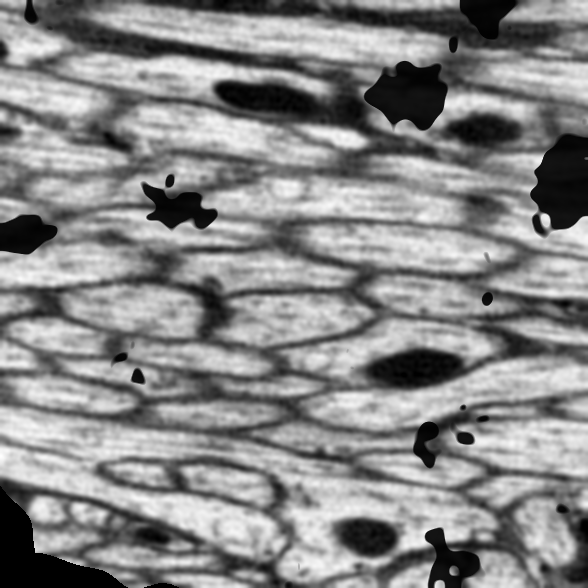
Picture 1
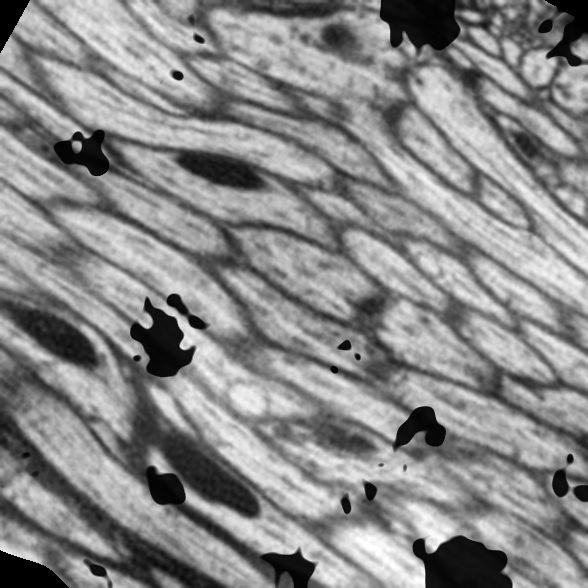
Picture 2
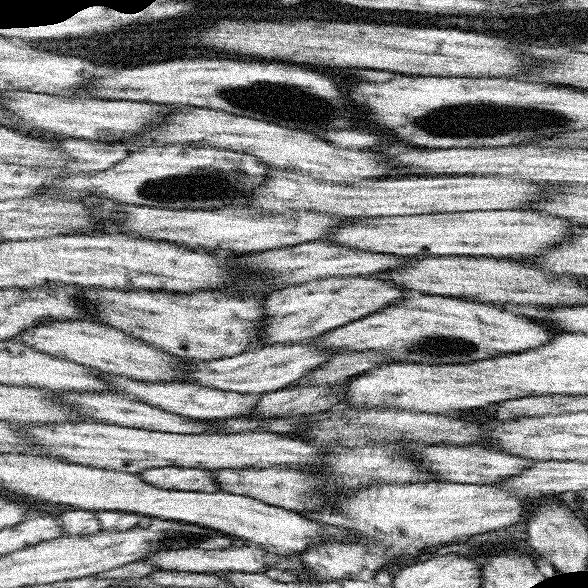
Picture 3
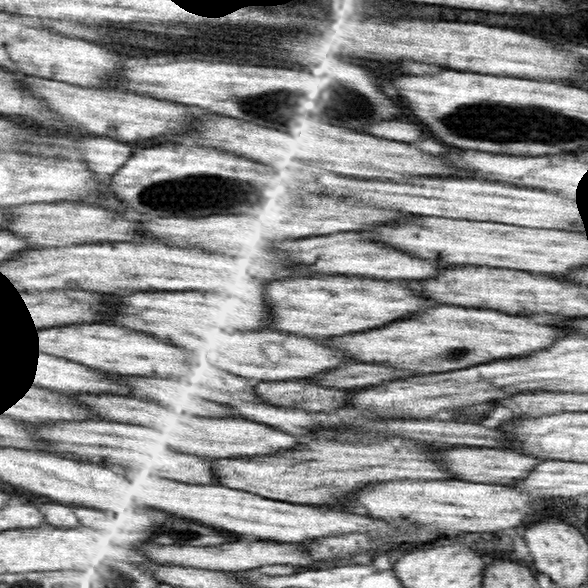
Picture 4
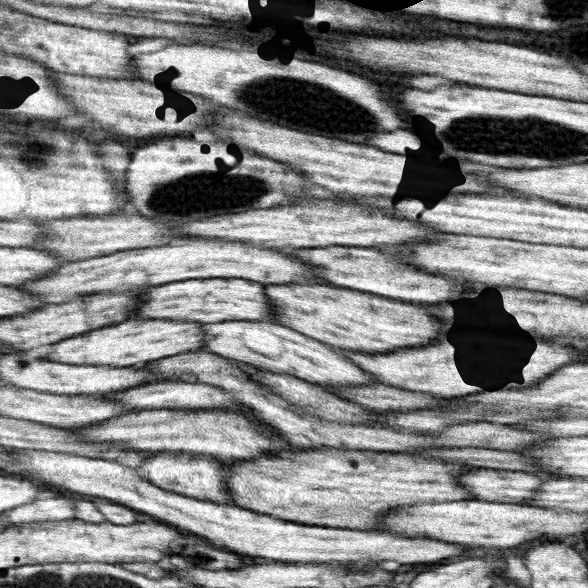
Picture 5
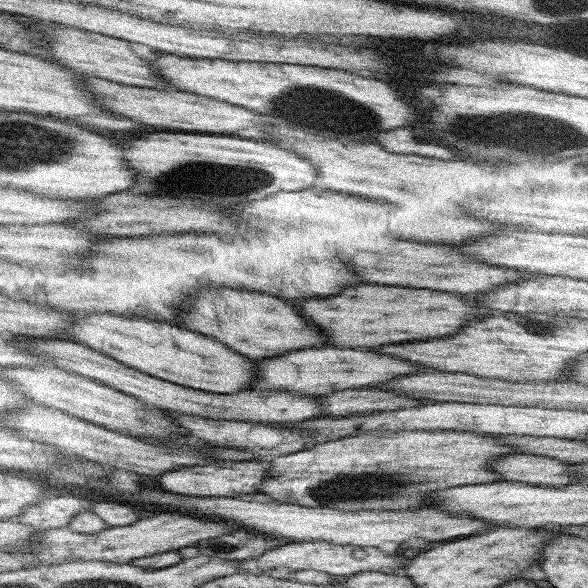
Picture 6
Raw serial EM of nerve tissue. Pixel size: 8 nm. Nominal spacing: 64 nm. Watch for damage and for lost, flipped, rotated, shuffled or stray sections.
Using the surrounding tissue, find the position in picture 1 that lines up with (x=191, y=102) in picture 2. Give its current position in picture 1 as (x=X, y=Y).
(x=481, y=428)

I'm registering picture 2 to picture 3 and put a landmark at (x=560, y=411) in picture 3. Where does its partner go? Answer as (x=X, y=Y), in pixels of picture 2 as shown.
(x=125, y=75)

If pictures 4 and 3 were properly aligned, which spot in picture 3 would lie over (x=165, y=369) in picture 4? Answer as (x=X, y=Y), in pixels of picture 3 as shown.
(x=179, y=379)

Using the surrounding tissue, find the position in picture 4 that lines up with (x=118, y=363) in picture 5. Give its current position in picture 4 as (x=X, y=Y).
(x=114, y=370)

